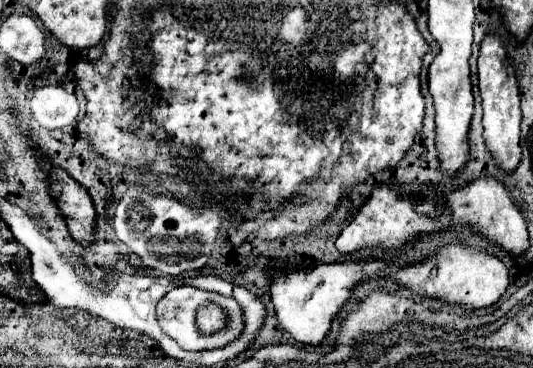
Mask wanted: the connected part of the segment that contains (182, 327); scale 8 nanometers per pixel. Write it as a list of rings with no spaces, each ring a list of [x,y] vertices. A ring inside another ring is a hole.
[[[176,287],[172,291],[166,293],[164,299],[160,299],[160,305],[156,305],[156,315],[158,315],[158,323],[162,327],[162,331],[172,337],[182,349],[186,351],[208,351],[208,349],[222,349],[224,345],[230,345],[232,341],[236,341],[242,331],[244,331],[244,311],[238,305],[236,299],[220,295],[220,293],[210,293],[210,291],[202,291],[196,287]],[[200,301],[216,301],[220,305],[224,305],[224,309],[228,309],[228,327],[220,333],[214,333],[212,337],[200,337],[200,333],[196,333],[196,305],[200,305]]]

